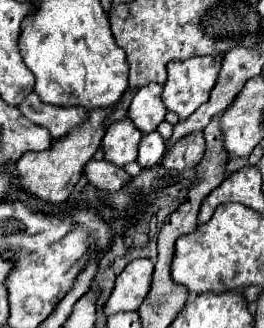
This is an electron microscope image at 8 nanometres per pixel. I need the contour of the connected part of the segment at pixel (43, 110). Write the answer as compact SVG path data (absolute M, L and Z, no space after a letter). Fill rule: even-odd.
M30 92L18 108L30 122L48 128L52 138L64 136L70 128L78 126L86 118L86 110L82 106L44 104L36 92Z

